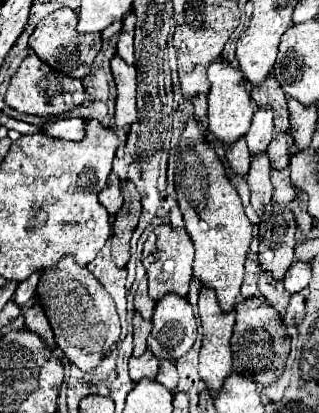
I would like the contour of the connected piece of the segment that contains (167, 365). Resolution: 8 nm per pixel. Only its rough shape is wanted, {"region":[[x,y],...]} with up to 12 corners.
{"region":[[161,361],[157,381],[173,391],[179,383],[175,363]]}

